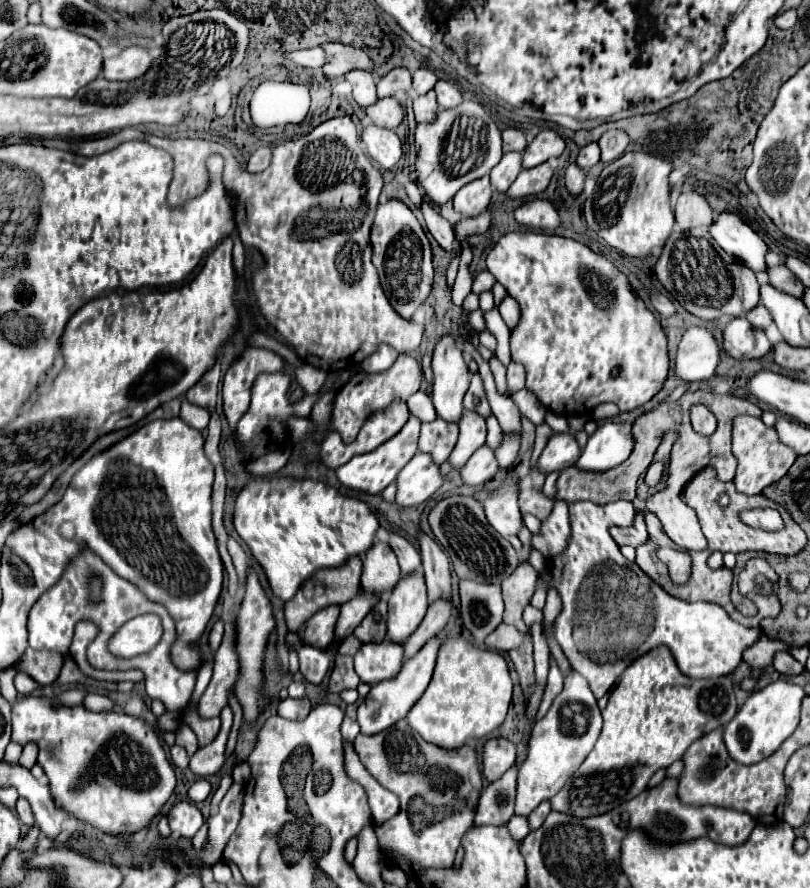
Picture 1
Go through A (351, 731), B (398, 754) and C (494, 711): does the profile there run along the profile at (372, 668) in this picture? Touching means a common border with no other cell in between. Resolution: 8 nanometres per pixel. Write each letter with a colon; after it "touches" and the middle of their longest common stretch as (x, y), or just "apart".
A: apart
B: apart
C: apart

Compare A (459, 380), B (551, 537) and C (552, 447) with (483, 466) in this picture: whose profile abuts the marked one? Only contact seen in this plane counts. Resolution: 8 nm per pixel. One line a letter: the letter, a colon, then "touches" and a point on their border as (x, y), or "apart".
A: apart
B: apart
C: apart

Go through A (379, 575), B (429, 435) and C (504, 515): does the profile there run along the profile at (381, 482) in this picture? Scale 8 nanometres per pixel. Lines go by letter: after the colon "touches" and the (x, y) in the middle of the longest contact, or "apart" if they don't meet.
A: apart
B: touches (418, 437)
C: apart

